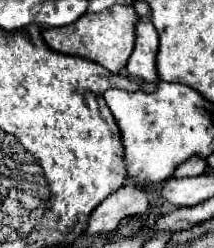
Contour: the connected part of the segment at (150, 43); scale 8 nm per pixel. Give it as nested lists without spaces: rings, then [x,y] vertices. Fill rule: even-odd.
[[[151,22],[137,24],[137,42],[135,50],[127,62],[127,72],[133,78],[143,82],[157,82],[159,76],[155,74],[155,56],[159,50],[159,34]]]

